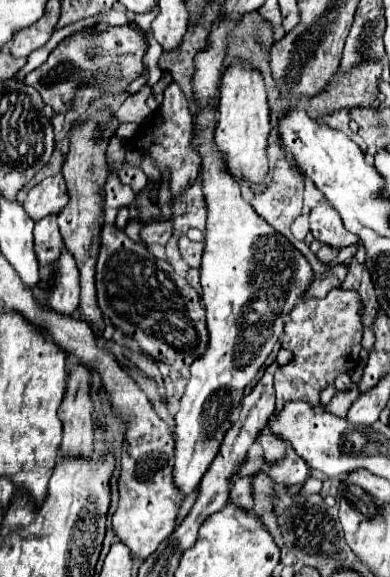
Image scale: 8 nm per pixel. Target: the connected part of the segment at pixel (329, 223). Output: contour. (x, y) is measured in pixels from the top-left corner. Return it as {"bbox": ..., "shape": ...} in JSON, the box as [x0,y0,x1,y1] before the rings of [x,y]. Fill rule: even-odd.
{"bbox":[310,200,358,250],"shape":[[[326,200],[320,202],[310,212],[310,232],[312,232],[314,240],[318,240],[334,250],[340,250],[344,246],[352,246],[358,242],[358,238],[342,226],[342,218]]]}

